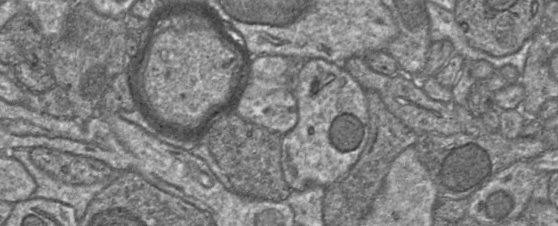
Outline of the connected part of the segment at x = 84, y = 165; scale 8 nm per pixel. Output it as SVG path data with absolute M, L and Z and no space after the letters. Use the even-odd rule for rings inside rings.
M46 147L30 149L33 163L51 177L72 185L90 185L107 178L113 168L91 157Z

